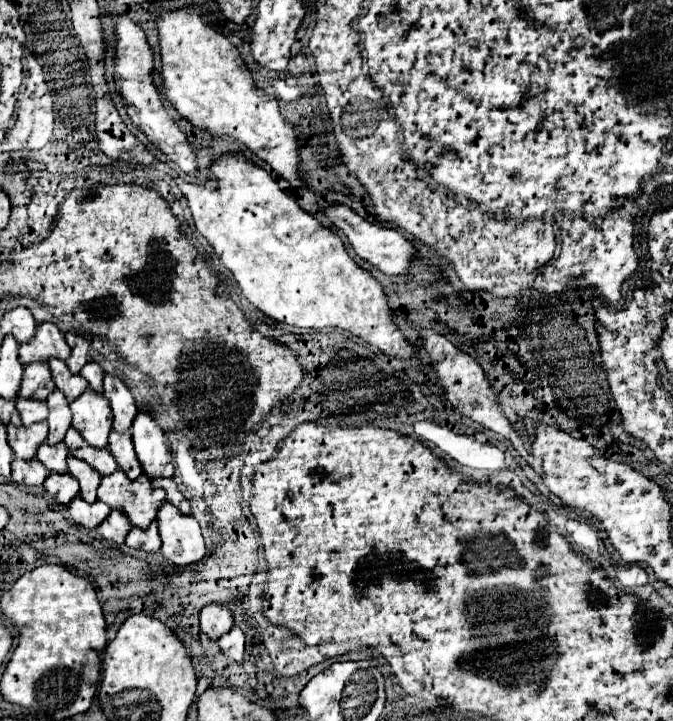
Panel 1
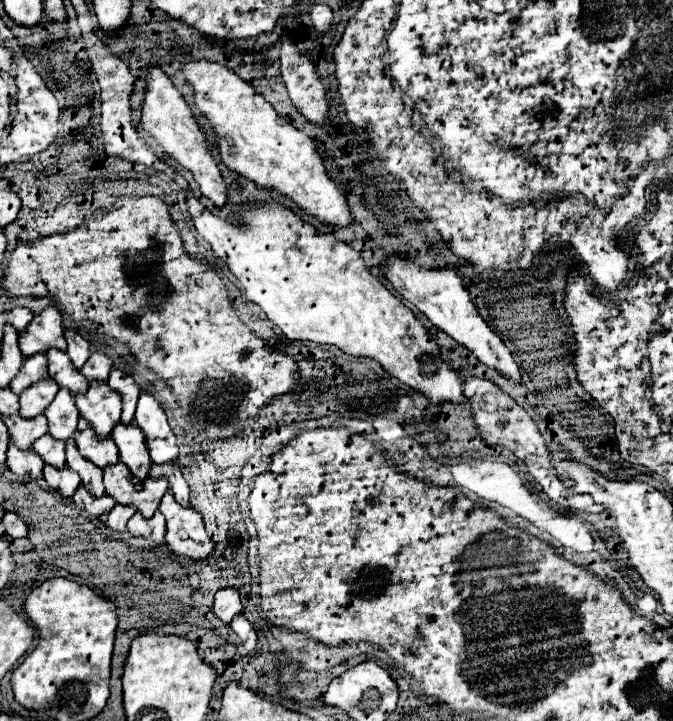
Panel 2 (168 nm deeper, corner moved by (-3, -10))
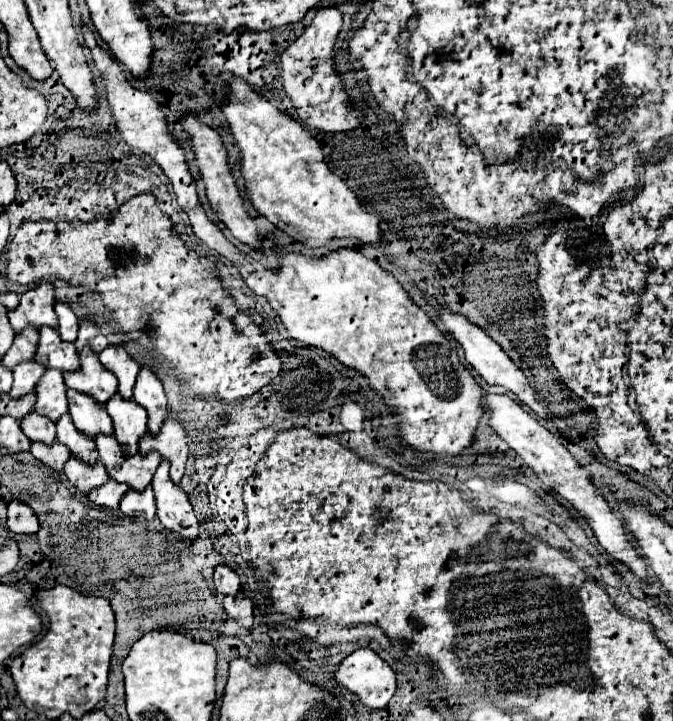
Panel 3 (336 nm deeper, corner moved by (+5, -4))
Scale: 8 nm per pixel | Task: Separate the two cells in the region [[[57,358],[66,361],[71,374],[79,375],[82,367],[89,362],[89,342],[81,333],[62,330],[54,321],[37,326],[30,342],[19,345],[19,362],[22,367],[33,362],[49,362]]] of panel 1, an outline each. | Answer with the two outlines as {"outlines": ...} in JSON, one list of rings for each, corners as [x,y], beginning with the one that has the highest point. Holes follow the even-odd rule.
{"outlines":[[[[54,321],[41,323],[41,326],[37,326],[34,338],[19,345],[19,362],[22,367],[33,362],[49,362],[54,358],[65,361],[69,356],[71,346],[66,343],[62,327]]],[[[64,330],[68,346],[71,346],[71,356],[67,358],[66,365],[71,374],[79,375],[82,367],[89,362],[89,342],[81,333]]]]}

